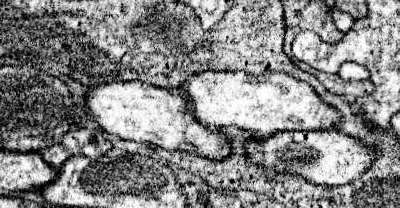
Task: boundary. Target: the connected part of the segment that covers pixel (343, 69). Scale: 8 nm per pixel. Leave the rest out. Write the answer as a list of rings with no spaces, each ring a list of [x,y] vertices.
[[[352,62],[343,63],[339,69],[338,75],[340,75],[344,81],[360,81],[370,77],[365,67]]]

